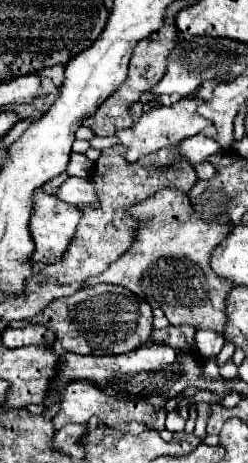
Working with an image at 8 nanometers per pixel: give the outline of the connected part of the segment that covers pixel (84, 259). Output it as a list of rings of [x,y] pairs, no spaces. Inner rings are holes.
[[[121,144],[107,148],[101,152],[101,158],[95,162],[91,180],[95,184],[95,190],[99,194],[101,208],[91,210],[81,206],[83,220],[77,226],[77,234],[67,250],[67,256],[51,266],[41,266],[41,276],[45,278],[55,278],[59,284],[75,284],[83,282],[91,276],[101,274],[107,266],[111,266],[129,246],[135,242],[135,234],[139,230],[139,220],[129,216],[127,210],[145,198],[151,197],[157,190],[174,187],[188,193],[197,182],[195,170],[183,160],[173,160],[175,158],[175,146],[163,148],[155,154],[149,154],[141,158],[139,162],[131,164],[125,160],[125,148]]]

